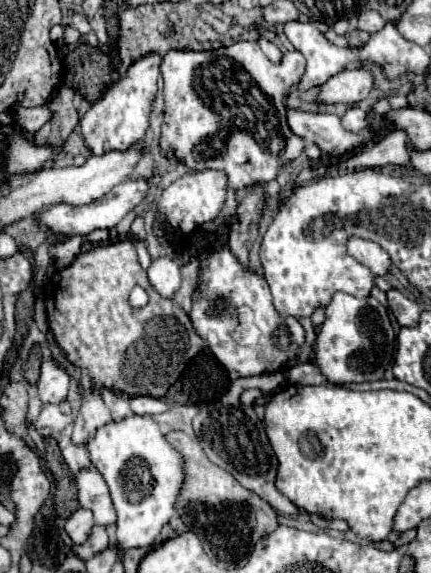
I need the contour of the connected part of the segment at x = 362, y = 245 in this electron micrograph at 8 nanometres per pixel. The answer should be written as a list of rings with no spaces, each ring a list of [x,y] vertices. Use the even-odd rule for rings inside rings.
[[[350,238],[348,242],[348,252],[354,256],[360,264],[368,266],[376,276],[386,276],[388,270],[392,268],[390,254],[380,248],[376,242],[370,240],[360,240],[360,238]]]

